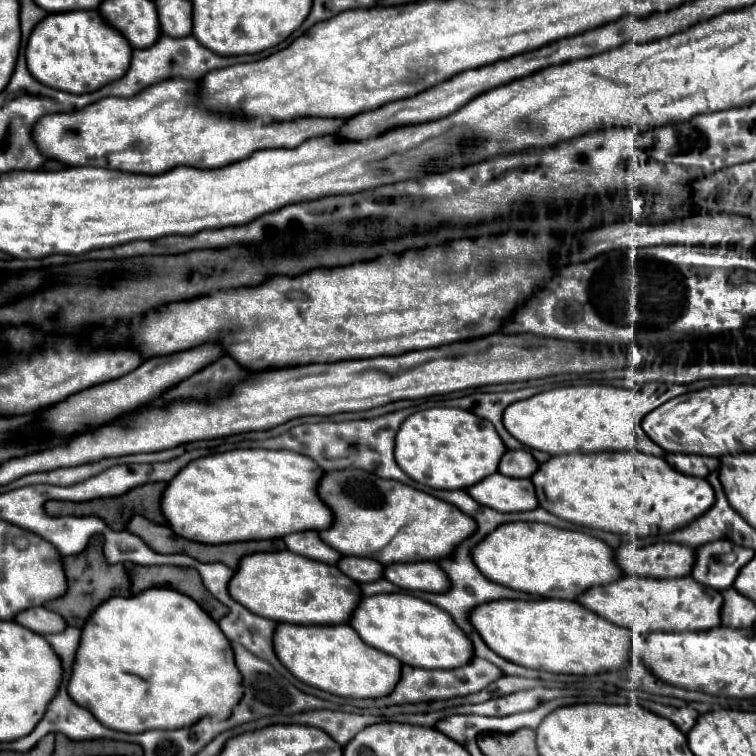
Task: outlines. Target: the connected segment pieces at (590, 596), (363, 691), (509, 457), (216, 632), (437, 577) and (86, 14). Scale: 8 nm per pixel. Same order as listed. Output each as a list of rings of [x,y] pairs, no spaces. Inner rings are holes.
[[[623,576],[607,586],[595,586],[587,590],[579,604],[593,610],[601,618],[627,626],[637,634],[649,632],[701,632],[721,626],[723,596],[715,588],[699,584],[691,576],[683,578],[643,578],[643,576]]]
[[[279,624],[275,630],[275,654],[281,660],[281,664],[301,682],[315,686],[319,690],[325,690],[335,696],[343,698],[383,698],[383,694],[389,694],[399,682],[399,670],[401,662],[395,656],[389,656],[377,648],[371,648],[365,644],[359,634],[349,626],[291,626],[291,624]]]
[[[507,450],[499,462],[499,472],[507,474],[509,478],[531,478],[531,474],[535,474],[537,468],[539,464],[525,450]]]
[[[149,588],[139,596],[105,600],[87,620],[69,680],[69,696],[91,710],[103,726],[137,734],[143,730],[187,728],[205,716],[229,718],[235,702],[243,696],[241,680],[231,642],[223,638],[219,626],[197,602],[173,588]]]
[[[409,562],[391,564],[385,568],[385,578],[403,590],[423,592],[447,592],[449,578],[437,562]]]
[[[79,10],[79,12],[71,12],[71,14],[45,16],[43,22],[39,22],[39,26],[35,26],[35,30],[31,32],[31,38],[29,38],[29,44],[25,50],[25,58],[27,58],[27,68],[31,70],[31,76],[35,80],[39,80],[45,86],[51,86],[55,90],[67,90],[71,94],[85,94],[85,92],[99,90],[107,82],[115,82],[117,78],[123,78],[123,74],[127,72],[127,66],[131,62],[131,52],[133,52],[133,48],[129,46],[129,42],[123,40],[123,36],[119,36],[119,32],[115,32],[115,28],[105,24],[97,10]]]

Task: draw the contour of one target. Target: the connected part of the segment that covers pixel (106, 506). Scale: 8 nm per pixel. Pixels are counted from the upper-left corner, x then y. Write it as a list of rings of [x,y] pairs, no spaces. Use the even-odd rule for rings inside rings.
[[[155,482],[155,484],[145,484],[139,488],[133,488],[119,498],[105,498],[105,500],[91,500],[91,502],[55,502],[55,500],[51,500],[45,504],[45,510],[49,516],[101,516],[107,522],[107,526],[111,526],[113,530],[125,530],[127,520],[131,520],[131,516],[135,516],[135,514],[141,514],[155,524],[167,524],[167,520],[161,512],[161,496],[163,496],[165,488],[167,488],[165,482]]]

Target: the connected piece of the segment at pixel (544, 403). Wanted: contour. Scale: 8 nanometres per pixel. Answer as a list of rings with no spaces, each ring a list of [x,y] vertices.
[[[561,386],[549,392],[535,394],[527,400],[513,402],[503,418],[507,430],[529,448],[555,454],[569,452],[605,452],[605,450],[635,450],[635,420],[645,418],[645,388],[635,392],[613,386]]]

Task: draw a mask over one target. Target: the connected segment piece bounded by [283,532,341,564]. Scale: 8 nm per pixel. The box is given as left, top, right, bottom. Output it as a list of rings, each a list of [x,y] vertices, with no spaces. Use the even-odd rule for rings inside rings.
[[[297,532],[297,534],[289,534],[283,538],[287,548],[291,548],[291,552],[301,554],[305,558],[311,560],[319,560],[325,564],[337,564],[339,562],[339,552],[333,550],[331,546],[327,546],[317,532]]]

